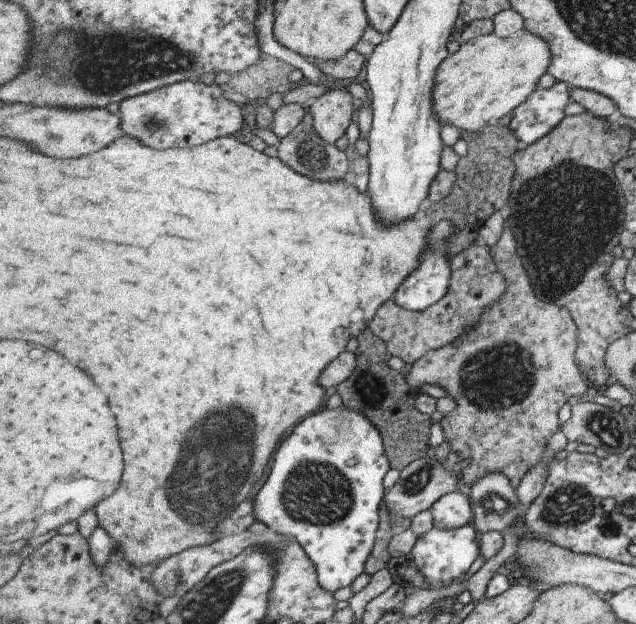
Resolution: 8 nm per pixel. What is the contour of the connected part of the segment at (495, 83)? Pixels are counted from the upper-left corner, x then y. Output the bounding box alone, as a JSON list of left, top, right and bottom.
[434,31,553,133]

